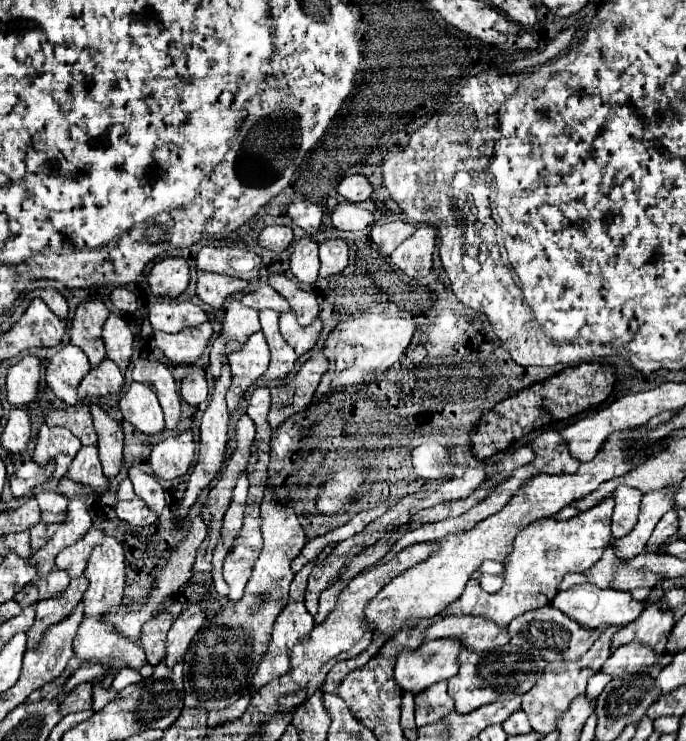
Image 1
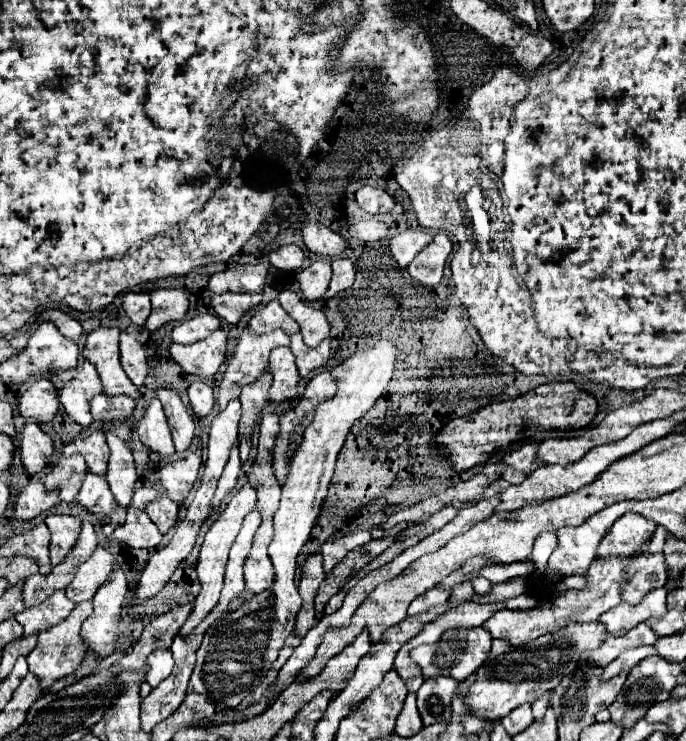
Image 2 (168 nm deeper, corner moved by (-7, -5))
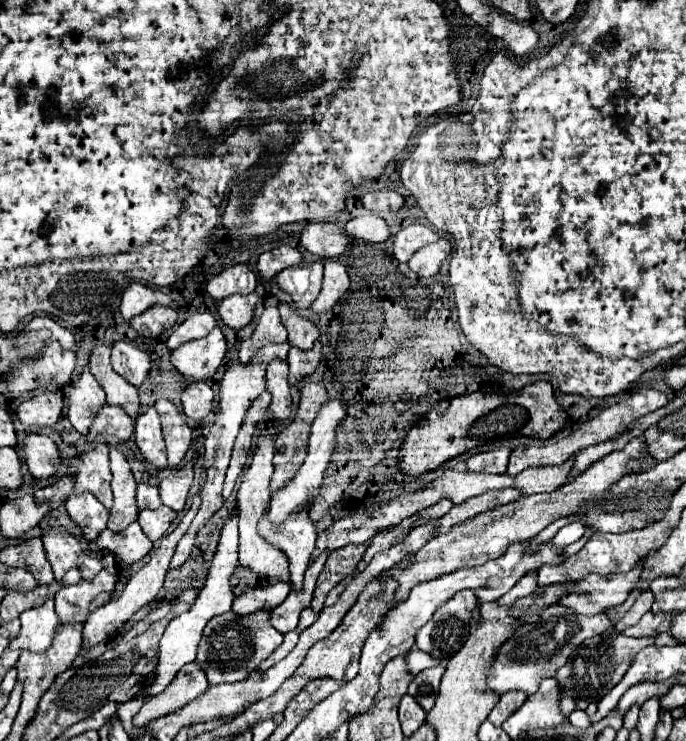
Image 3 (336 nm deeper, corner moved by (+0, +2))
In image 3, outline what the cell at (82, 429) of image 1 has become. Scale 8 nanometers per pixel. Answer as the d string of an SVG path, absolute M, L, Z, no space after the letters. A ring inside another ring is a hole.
M96 443L90 451L76 455L70 459L68 469L74 471L76 483L74 489L78 493L90 491L98 497L104 507L112 507L112 491L110 491L110 465L108 465L108 445Z

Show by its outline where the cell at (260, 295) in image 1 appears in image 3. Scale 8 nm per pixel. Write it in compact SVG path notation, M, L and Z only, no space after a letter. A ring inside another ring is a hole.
M264 307L254 333L242 341L240 349L238 349L238 357L244 361L250 361L250 357L254 357L256 349L260 349L260 345L268 345L268 343L280 343L286 341L288 331L284 327L284 323L280 321L280 313L278 307Z

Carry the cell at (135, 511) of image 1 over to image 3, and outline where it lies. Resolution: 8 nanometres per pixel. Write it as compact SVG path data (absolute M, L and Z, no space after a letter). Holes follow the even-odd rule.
M138 521L130 523L120 533L104 529L100 537L94 541L94 545L98 549L108 549L110 553L118 555L124 563L136 563L152 549L152 541L144 535Z

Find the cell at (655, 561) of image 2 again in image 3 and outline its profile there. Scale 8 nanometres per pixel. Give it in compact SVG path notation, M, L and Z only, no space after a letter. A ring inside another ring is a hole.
M642 561L636 563L628 573L606 575L606 577L588 575L586 579L578 581L584 593L568 593L560 599L560 603L572 607L580 615L598 615L606 607L622 605L636 587L640 573L642 573Z

